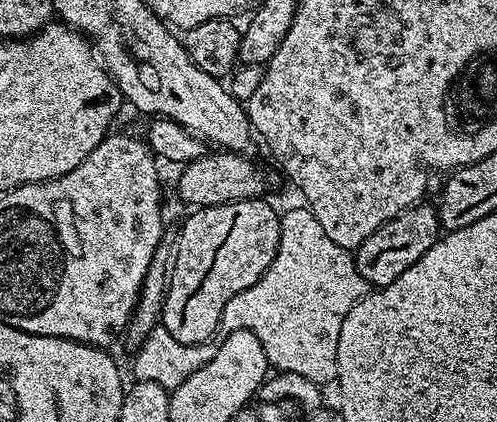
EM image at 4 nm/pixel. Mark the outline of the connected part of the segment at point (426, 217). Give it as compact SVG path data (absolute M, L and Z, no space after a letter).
M427 202L414 204L402 210L402 214L390 222L378 226L370 238L366 238L354 249L358 274L362 274L362 278L373 289L384 288L394 282L402 270L410 270L410 266L414 266L414 262L418 262L418 258L422 258L422 254L426 254L426 250L430 250L430 246L434 246L441 235L439 211L433 205L431 208Z

